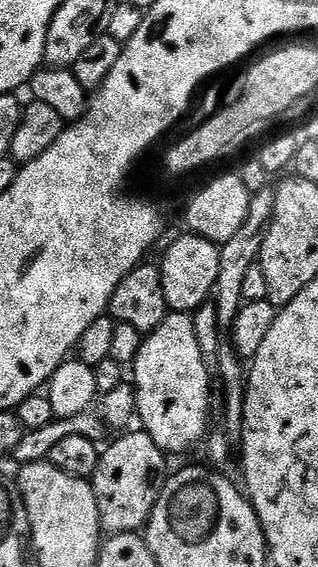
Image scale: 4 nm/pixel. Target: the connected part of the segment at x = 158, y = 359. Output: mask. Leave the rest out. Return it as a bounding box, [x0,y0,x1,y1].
[134,313,212,456]

